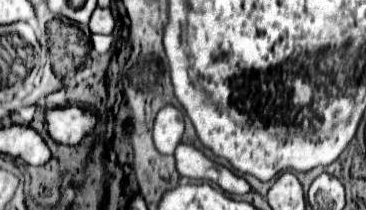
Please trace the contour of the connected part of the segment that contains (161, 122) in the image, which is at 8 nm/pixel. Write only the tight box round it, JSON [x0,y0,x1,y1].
[154,105,184,155]

